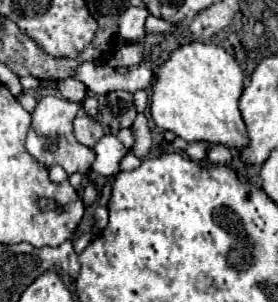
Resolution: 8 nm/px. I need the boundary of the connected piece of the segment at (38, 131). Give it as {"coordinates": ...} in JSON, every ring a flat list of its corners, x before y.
{"coordinates":[[42,96,32,112,32,130,28,130,26,138,26,150,48,168,54,164,60,164,68,174,80,172,86,174,90,170,90,164,96,160,96,152,84,144,80,144,72,134,72,120,78,112,80,104,68,102,58,96]]}

